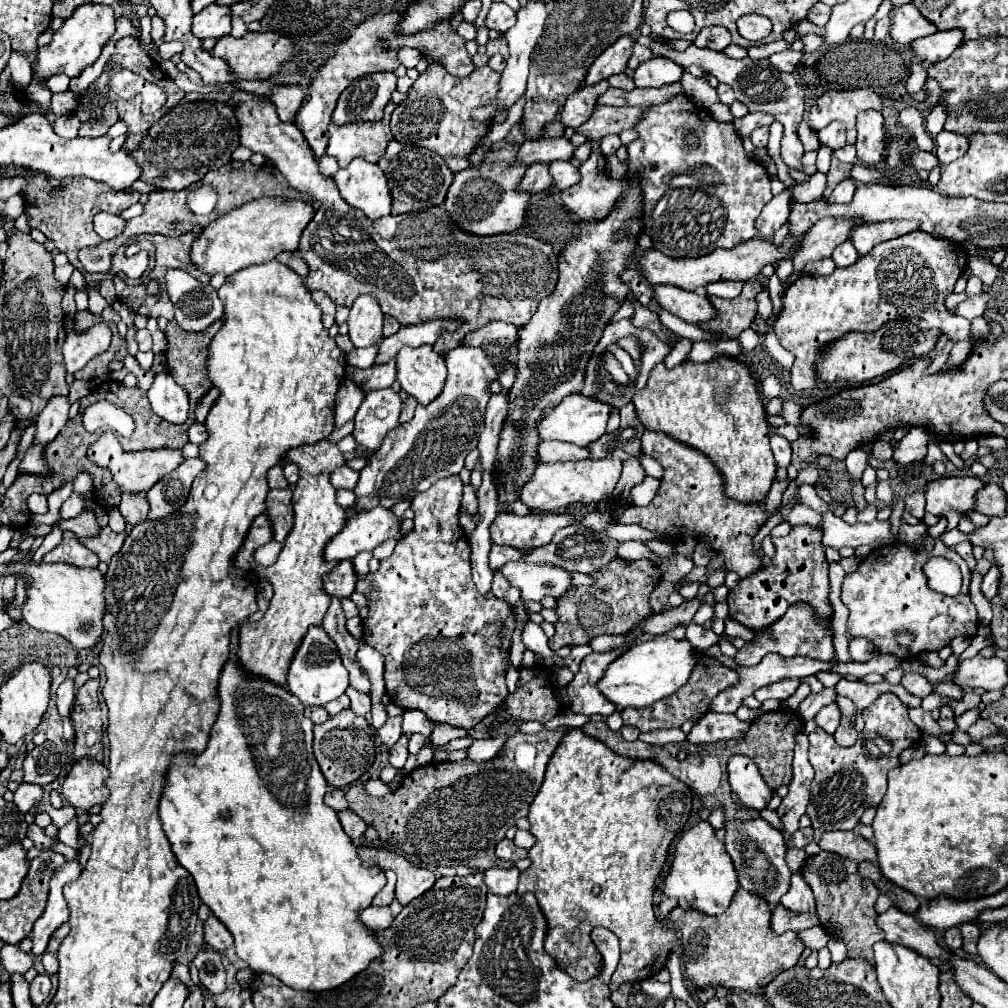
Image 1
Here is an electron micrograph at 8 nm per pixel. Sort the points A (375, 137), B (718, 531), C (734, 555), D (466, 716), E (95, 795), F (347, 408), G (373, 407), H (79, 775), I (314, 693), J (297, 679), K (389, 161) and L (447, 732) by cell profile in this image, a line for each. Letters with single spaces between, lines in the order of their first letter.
A
B C
D
E H
F
G
I J
K
L

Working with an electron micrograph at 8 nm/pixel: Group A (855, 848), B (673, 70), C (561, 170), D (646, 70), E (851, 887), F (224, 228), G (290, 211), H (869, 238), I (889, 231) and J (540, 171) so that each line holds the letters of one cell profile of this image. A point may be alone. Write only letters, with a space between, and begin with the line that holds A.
A
B D
C
E
F G
H I
J

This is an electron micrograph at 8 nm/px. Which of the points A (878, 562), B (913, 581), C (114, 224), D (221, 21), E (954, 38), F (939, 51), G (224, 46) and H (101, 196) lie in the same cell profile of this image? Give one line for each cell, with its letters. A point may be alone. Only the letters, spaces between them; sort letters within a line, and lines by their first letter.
A B
C
D
E F
G
H

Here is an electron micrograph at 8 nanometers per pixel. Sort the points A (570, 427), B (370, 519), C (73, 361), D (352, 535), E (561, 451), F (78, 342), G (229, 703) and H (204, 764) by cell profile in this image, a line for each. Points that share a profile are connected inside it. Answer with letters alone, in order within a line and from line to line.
A
B D
C F
E
G H

